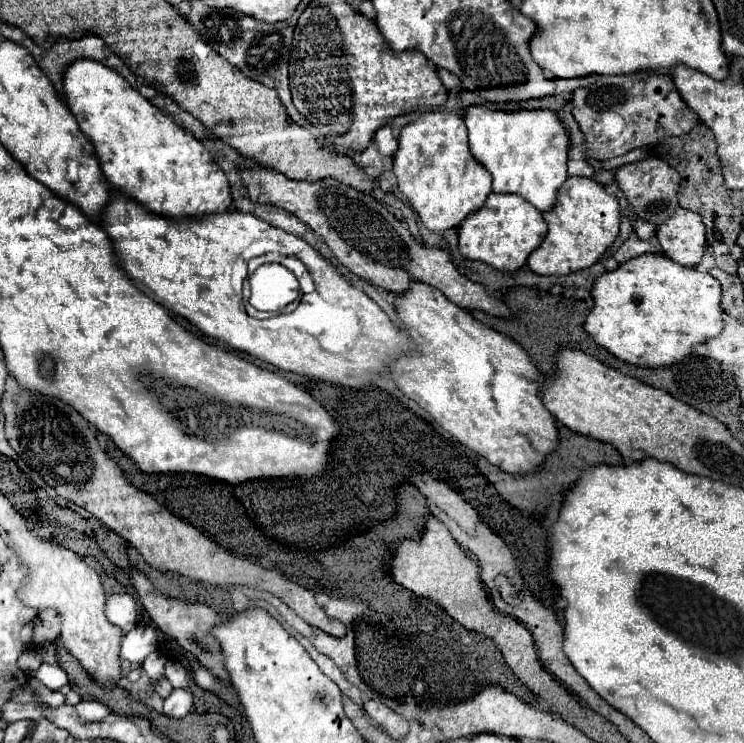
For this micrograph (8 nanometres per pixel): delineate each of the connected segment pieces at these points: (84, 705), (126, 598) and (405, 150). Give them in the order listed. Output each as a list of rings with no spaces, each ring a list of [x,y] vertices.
[[[80,701],[76,705],[76,711],[82,721],[100,721],[112,713],[110,707],[104,707],[100,703],[90,703],[90,701]]]
[[[108,595],[104,613],[108,621],[122,627],[124,633],[128,633],[137,623],[137,606],[130,595]]]
[[[424,113],[418,121],[406,125],[398,139],[394,173],[398,177],[398,189],[406,195],[430,231],[448,231],[460,227],[472,211],[478,211],[486,203],[492,191],[490,173],[470,155],[467,128],[463,116],[458,113]]]

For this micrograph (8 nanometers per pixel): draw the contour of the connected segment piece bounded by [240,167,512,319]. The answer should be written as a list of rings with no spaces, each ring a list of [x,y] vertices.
[[[256,167],[248,171],[240,171],[250,199],[256,203],[280,207],[288,213],[294,213],[302,223],[306,223],[312,231],[316,231],[330,247],[330,251],[338,257],[338,261],[356,273],[360,279],[390,291],[394,295],[404,295],[410,283],[420,281],[440,289],[452,303],[470,311],[486,311],[496,317],[510,319],[510,309],[494,299],[480,283],[470,281],[460,275],[456,267],[450,263],[450,257],[442,249],[430,249],[420,245],[408,231],[408,227],[398,221],[382,203],[378,203],[372,195],[360,193],[336,179],[322,179],[316,183],[292,181],[278,171]]]

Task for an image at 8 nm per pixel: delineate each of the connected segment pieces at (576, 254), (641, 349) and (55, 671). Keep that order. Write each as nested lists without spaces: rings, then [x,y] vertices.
[[[568,177],[558,193],[556,207],[544,213],[548,235],[544,243],[528,257],[528,267],[536,275],[564,277],[594,265],[616,241],[620,219],[618,199],[606,193],[602,185],[586,177]]]
[[[640,255],[594,281],[594,307],[584,329],[614,357],[638,367],[664,367],[692,355],[692,349],[716,337],[722,327],[720,285],[708,273],[678,265],[666,255]]]
[[[42,663],[34,677],[36,677],[38,681],[42,681],[42,683],[44,683],[48,689],[52,689],[52,691],[60,691],[64,685],[68,685],[68,677],[66,677],[64,669],[60,669],[58,665]]]

